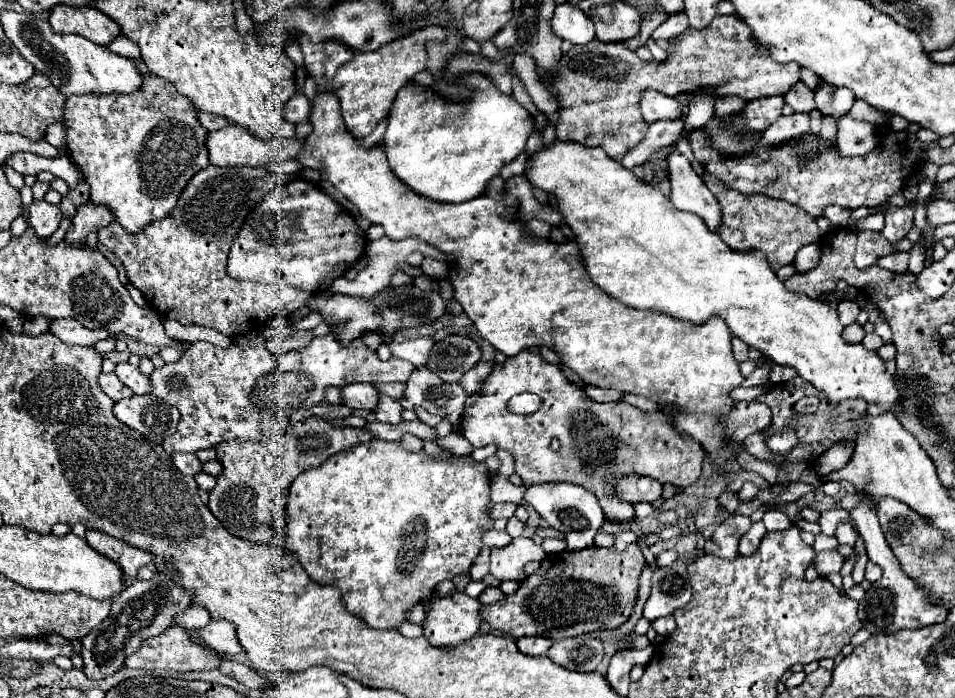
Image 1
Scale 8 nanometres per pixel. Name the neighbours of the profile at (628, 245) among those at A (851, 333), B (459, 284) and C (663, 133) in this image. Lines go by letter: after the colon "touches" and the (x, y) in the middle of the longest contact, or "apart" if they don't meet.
A: touches (846, 341)
B: touches (643, 309)
C: touches (625, 167)

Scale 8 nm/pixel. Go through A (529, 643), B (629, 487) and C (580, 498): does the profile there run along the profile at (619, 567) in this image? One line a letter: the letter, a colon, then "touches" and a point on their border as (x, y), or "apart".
A: touches (536, 635)
B: apart
C: touches (580, 549)

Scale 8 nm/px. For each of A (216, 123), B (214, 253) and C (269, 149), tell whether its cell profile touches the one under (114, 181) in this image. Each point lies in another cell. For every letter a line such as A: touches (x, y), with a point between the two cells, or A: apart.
A: touches (201, 123)
B: touches (165, 215)
C: touches (207, 148)

